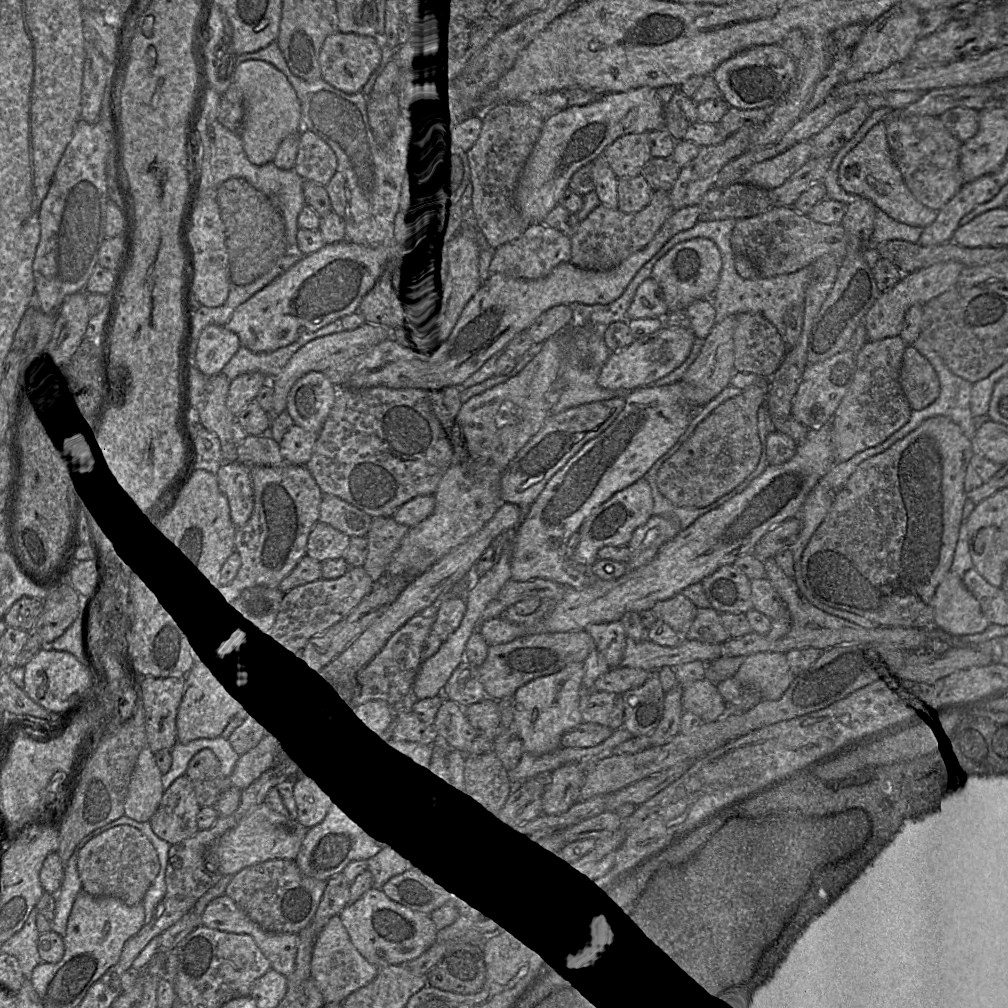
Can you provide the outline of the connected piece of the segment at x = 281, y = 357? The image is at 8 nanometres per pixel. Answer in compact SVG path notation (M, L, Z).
M336 319L326 326L302 334L296 341L271 352L253 352L244 346L225 365L222 372L230 380L248 372L260 372L268 380L274 379L287 364L292 355L309 341L327 334L344 330L341 319Z

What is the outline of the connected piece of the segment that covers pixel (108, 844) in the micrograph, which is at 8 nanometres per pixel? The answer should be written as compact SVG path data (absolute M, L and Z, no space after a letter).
M131 825L112 827L89 840L80 850L77 869L82 890L96 897L114 897L129 906L141 903L156 879L160 863L150 839Z

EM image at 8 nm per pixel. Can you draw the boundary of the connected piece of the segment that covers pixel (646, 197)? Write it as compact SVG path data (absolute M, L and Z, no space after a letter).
M642 174L619 179L617 209L625 213L639 212L650 203L654 192Z

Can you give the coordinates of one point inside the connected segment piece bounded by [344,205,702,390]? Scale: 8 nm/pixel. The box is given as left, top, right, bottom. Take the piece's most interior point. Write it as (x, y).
(503, 306)

